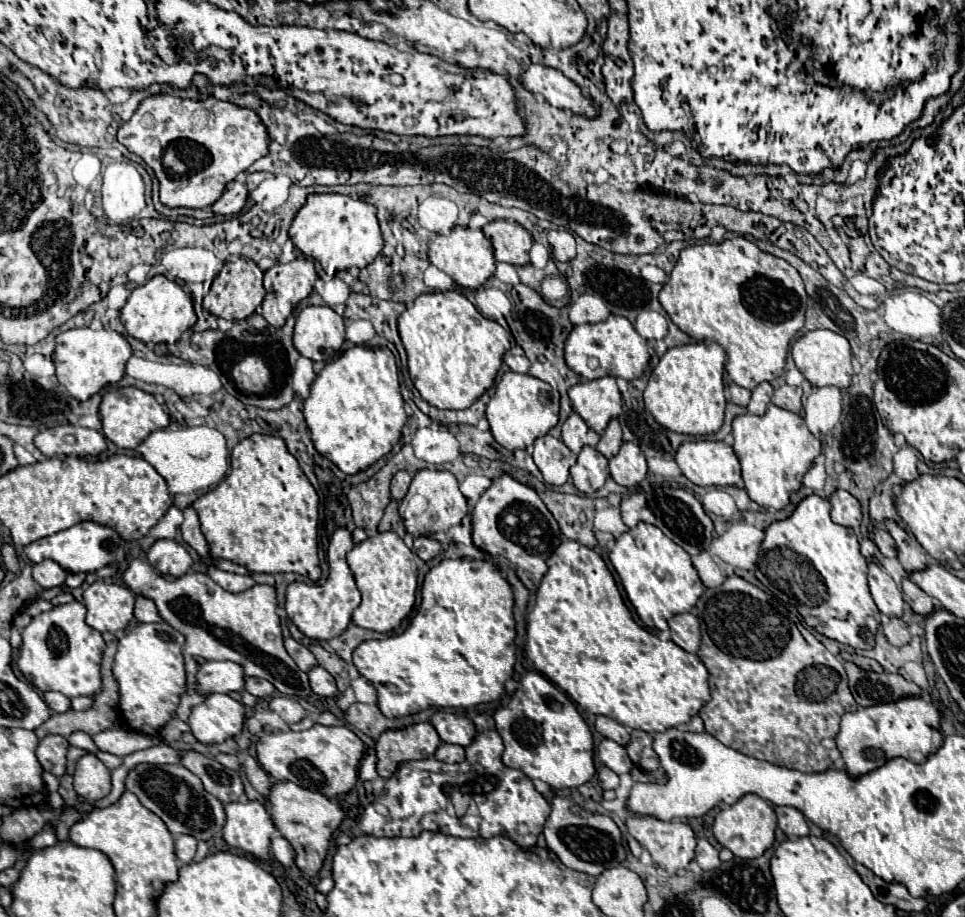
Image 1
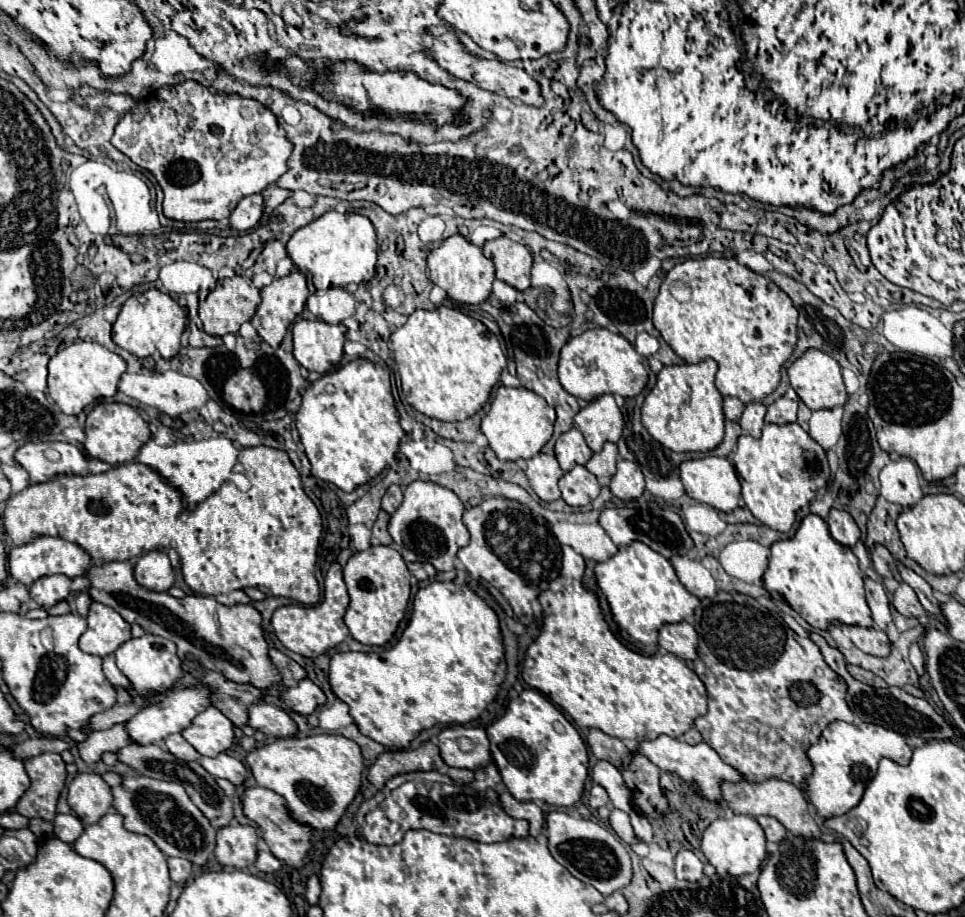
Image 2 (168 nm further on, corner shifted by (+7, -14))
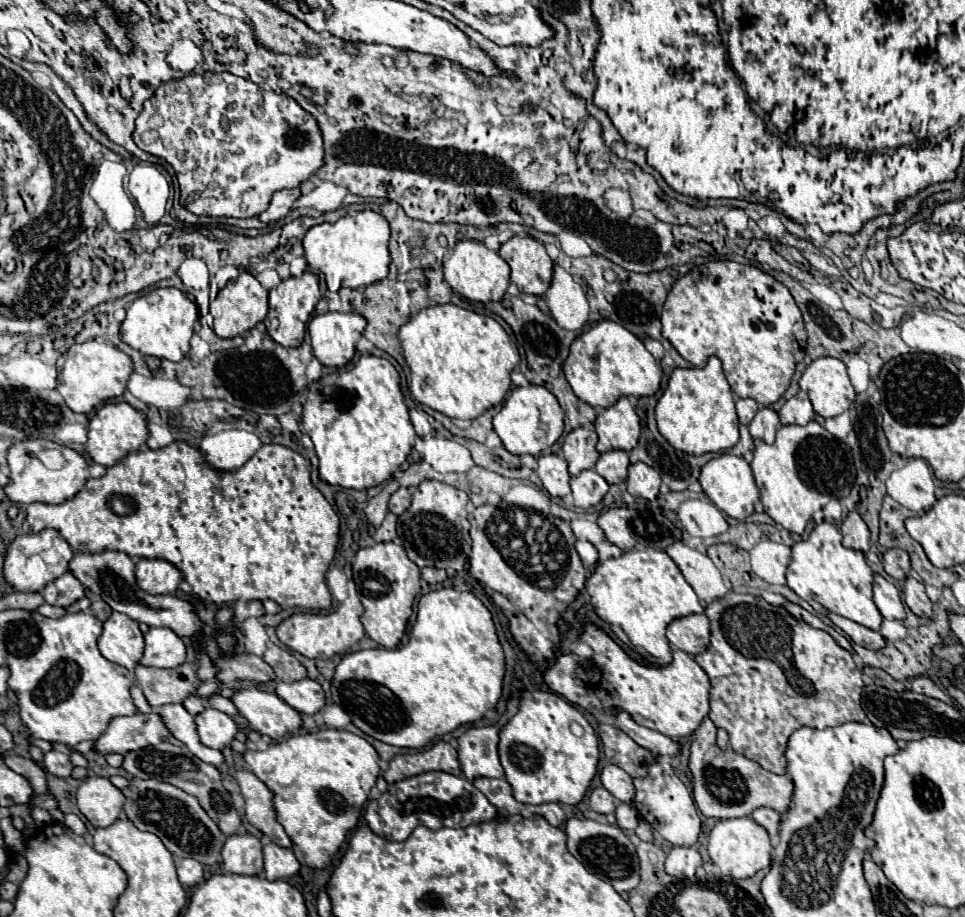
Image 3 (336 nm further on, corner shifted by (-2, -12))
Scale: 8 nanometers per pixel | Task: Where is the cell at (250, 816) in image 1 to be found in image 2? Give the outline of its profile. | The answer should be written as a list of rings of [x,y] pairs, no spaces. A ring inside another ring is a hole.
[[[223,826],[217,832],[215,858],[223,866],[247,868],[257,860],[257,830],[253,826]]]

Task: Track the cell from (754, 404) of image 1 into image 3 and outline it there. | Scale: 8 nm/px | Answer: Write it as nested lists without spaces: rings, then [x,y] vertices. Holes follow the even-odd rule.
[[[762,406],[760,410],[758,410],[758,414],[754,416],[754,420],[750,422],[750,434],[752,434],[752,438],[756,440],[756,442],[766,442],[766,444],[772,444],[772,440],[774,440],[774,434],[776,434],[776,430],[778,430],[778,424],[780,424],[780,420],[778,420],[778,414],[772,410],[772,408],[766,408],[766,406]]]

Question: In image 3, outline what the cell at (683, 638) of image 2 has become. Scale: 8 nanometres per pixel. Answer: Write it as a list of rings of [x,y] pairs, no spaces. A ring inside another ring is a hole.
[[[706,614],[682,616],[670,622],[666,636],[670,646],[690,656],[696,656],[696,654],[702,654],[710,642],[710,622]]]

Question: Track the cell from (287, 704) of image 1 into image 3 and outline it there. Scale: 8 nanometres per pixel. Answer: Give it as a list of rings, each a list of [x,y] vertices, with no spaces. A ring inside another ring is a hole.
[[[246,688],[234,694],[232,702],[254,730],[270,736],[272,740],[298,734],[302,728],[300,714],[272,692]]]

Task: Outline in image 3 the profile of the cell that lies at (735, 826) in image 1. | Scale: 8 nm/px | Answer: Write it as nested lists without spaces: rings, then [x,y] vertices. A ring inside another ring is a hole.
[[[732,818],[732,820],[718,820],[708,836],[708,854],[712,862],[722,870],[722,874],[732,878],[750,878],[758,870],[770,866],[770,836],[768,832],[756,824],[752,818]]]

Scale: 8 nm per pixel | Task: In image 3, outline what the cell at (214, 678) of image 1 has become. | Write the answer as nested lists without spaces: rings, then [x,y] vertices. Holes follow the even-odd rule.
[[[134,714],[112,718],[106,732],[96,740],[94,750],[98,754],[126,754],[132,750],[142,750],[154,746],[168,736],[160,714]]]

